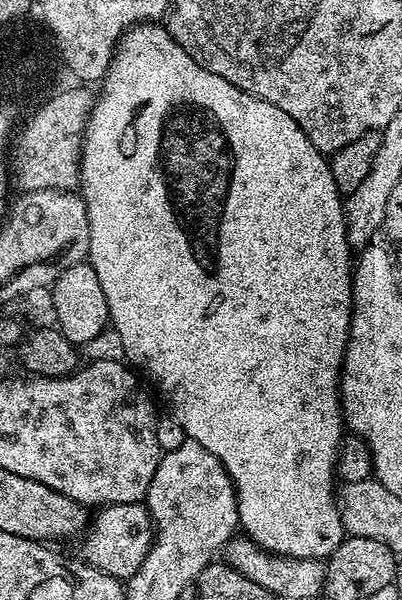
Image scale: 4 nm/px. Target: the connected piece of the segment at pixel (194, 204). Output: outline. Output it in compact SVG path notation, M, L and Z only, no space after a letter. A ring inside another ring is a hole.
M138 22L118 39L99 87L101 96L99 92L89 112L81 142L79 195L87 206L87 262L99 278L99 286L103 286L109 322L112 331L117 332L123 341L125 360L161 384L162 390L169 395L169 404L173 407L170 408L171 414L179 426L183 426L186 437L199 442L203 450L211 450L211 454L221 460L233 489L237 491L240 531L276 556L324 561L347 536L333 482L338 449L343 439L339 385L349 327L353 321L355 263L345 224L343 193L335 186L326 153L314 146L309 135L301 129L299 122L295 122L295 118L291 118L291 114L287 114L287 110L279 110L279 106L239 90L239 86L231 86L227 78L219 78L219 74L211 74L211 70L199 66L199 62L195 62L195 58L173 40L168 27L157 22ZM260 456L265 465L261 473L257 473L253 463ZM277 459L282 460L281 468L277 464L269 465ZM253 488L261 488L261 492L253 493Z

